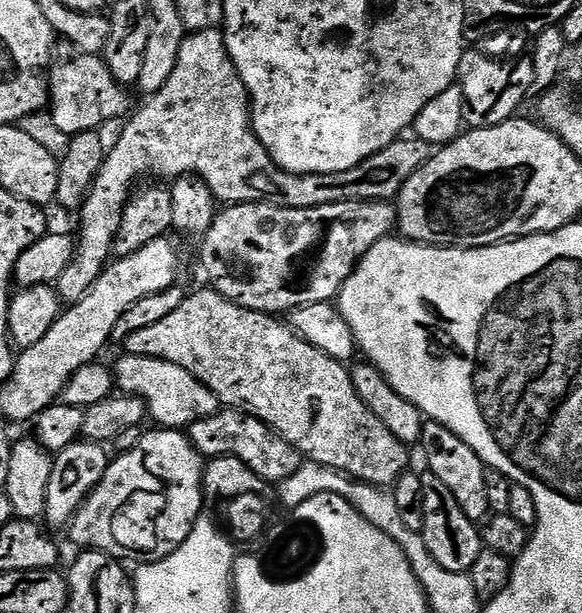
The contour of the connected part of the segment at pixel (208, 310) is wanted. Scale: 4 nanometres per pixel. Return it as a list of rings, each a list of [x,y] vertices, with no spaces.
[[[213,288],[205,289],[198,290],[195,294],[192,294],[192,292],[187,293],[179,308],[169,313],[164,320],[159,320],[156,324],[149,325],[148,328],[143,328],[128,335],[124,343],[125,353],[139,354],[149,358],[168,360],[172,364],[180,364],[180,368],[184,368],[184,372],[192,372],[192,376],[196,376],[196,380],[200,380],[200,384],[210,386],[223,407],[256,416],[261,422],[272,427],[277,434],[284,436],[284,440],[288,440],[290,444],[301,452],[303,459],[315,462],[321,466],[327,466],[333,470],[340,470],[344,474],[349,474],[352,478],[357,478],[359,482],[367,482],[373,486],[390,488],[393,487],[394,483],[403,474],[411,469],[410,454],[406,451],[409,450],[407,443],[398,440],[384,426],[383,421],[367,408],[364,400],[360,400],[360,396],[354,387],[354,375],[343,363],[332,360],[332,356],[320,352],[320,348],[312,348],[312,344],[308,344],[308,340],[301,338],[281,317],[272,314],[261,314],[258,310],[246,310],[244,307],[230,302],[223,294],[218,293],[217,290]]]

